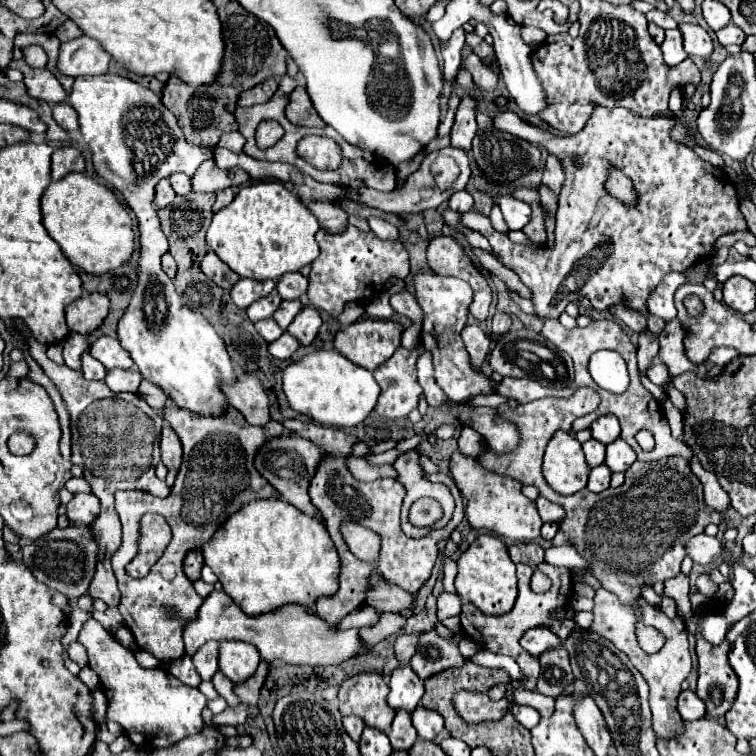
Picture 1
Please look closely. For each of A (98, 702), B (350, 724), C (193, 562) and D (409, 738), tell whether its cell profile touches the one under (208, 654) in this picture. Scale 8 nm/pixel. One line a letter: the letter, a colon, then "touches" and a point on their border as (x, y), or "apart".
A: apart
B: apart
C: apart
D: apart

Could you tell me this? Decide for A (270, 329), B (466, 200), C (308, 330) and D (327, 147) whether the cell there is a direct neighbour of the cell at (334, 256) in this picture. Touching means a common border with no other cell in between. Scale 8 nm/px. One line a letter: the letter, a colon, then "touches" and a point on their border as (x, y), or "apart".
A: apart
B: apart
C: touches (315, 308)
D: apart

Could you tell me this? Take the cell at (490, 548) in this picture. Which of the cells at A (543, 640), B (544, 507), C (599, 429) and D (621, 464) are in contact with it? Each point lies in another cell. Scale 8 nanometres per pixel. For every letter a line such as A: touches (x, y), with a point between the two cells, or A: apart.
A: apart
B: apart
C: apart
D: apart

